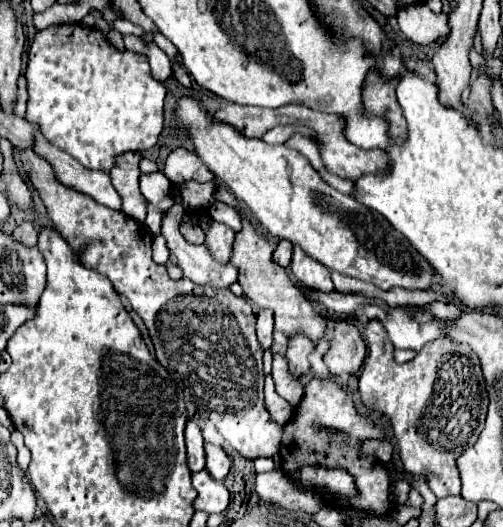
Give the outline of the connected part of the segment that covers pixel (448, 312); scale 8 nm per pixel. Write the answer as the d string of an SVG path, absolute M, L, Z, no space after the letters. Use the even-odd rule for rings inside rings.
M433 302L433 304L427 304L425 310L429 310L435 318L457 318L461 314L461 308L455 306L455 304L443 304L443 302Z

